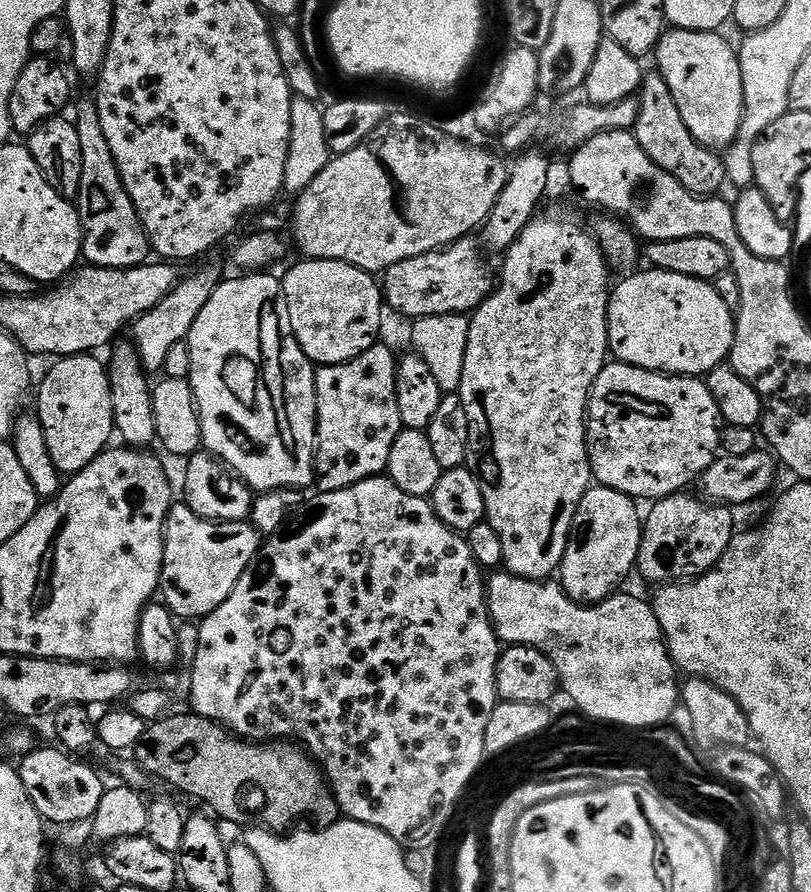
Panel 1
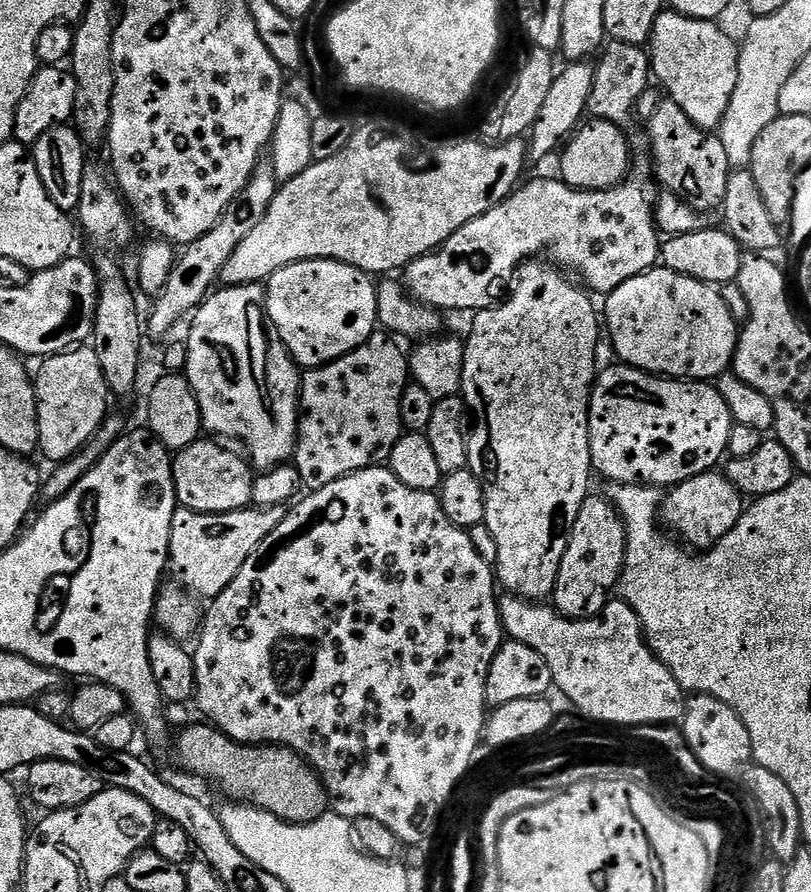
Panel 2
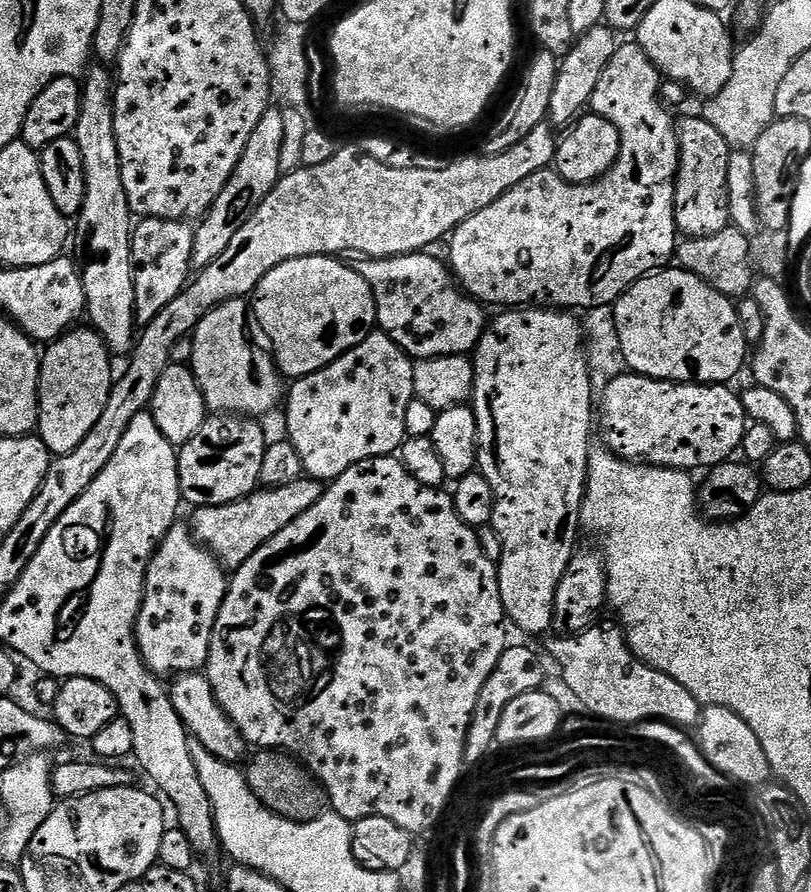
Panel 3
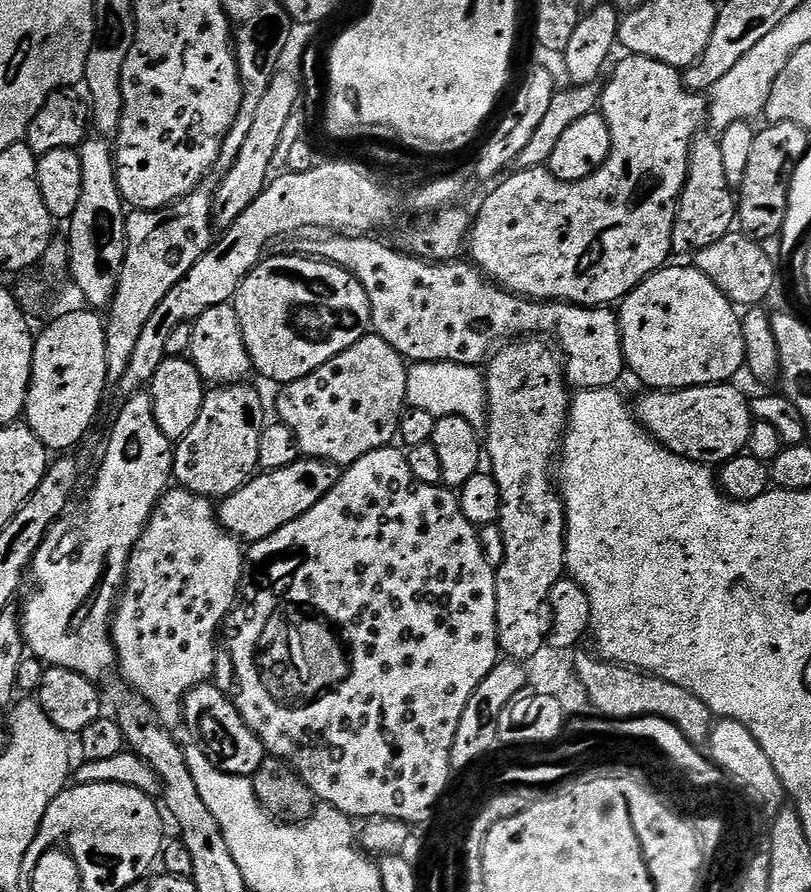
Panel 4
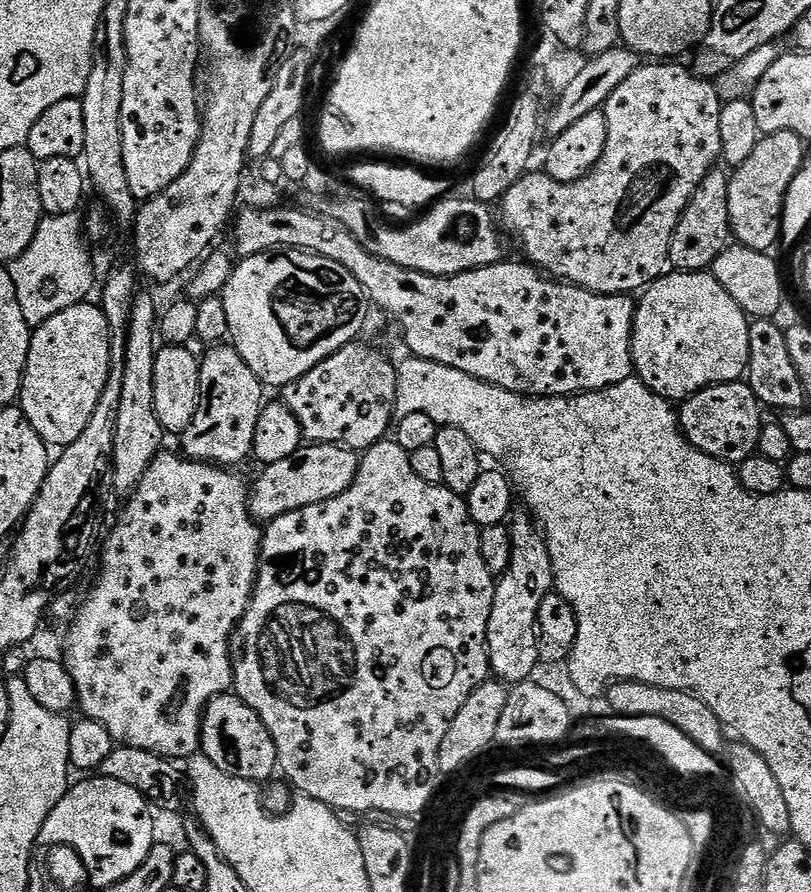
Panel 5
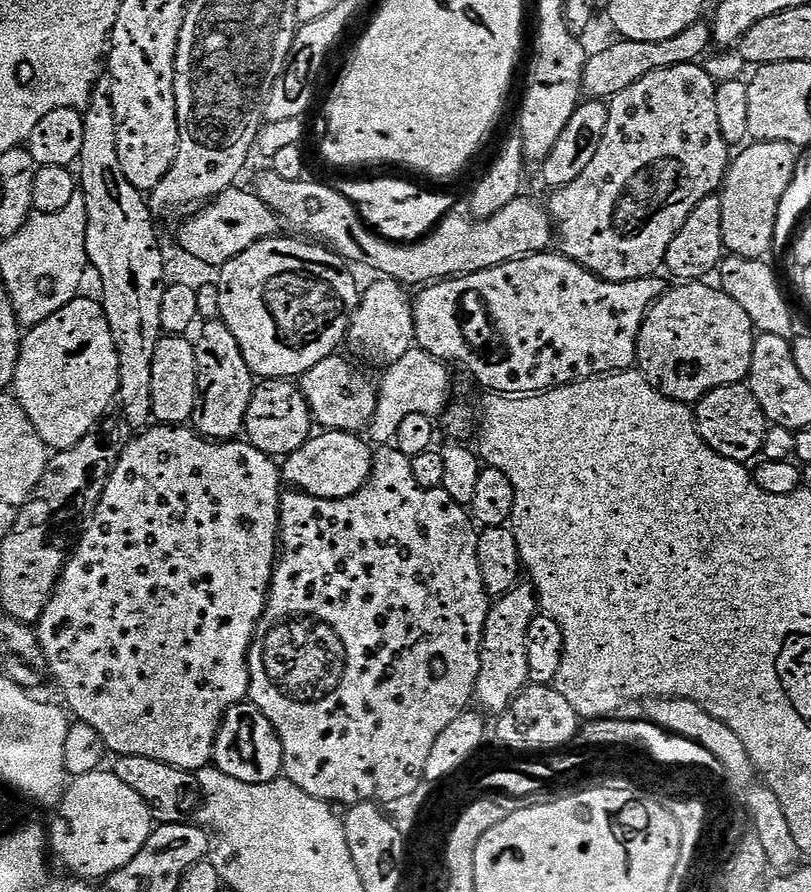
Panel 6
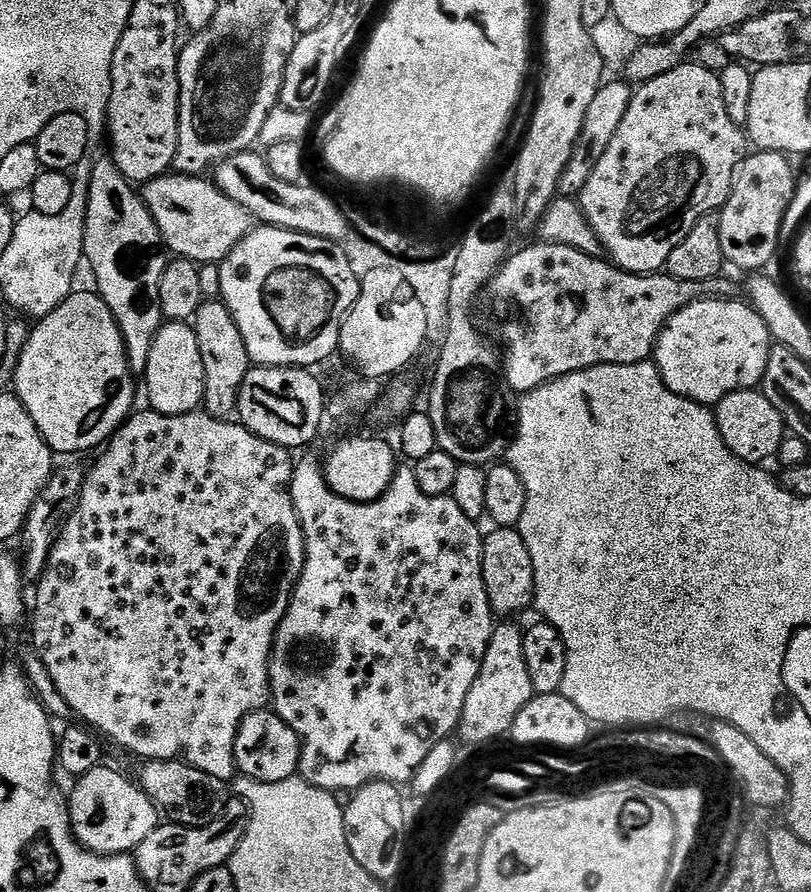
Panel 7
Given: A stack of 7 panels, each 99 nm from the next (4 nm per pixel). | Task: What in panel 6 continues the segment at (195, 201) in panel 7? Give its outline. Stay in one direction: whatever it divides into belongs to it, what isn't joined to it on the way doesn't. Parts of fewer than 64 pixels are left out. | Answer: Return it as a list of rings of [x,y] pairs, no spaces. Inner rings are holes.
[[[241,186],[226,189],[222,195],[217,196],[206,207],[197,211],[192,221],[180,232],[180,248],[188,256],[193,256],[200,264],[209,264],[212,270],[219,269],[220,265],[230,262],[242,250],[250,250],[263,240],[271,240],[282,228],[282,221],[275,212],[262,202],[255,191],[248,192]]]

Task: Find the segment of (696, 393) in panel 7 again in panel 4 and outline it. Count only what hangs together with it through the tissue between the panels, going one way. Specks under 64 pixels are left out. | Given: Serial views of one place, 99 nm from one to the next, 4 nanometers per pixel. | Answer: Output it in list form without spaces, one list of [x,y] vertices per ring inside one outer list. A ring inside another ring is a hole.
[[[665,266],[648,276],[619,305],[627,371],[633,372],[648,390],[729,383],[731,376],[745,367],[741,313],[695,266],[672,267]]]

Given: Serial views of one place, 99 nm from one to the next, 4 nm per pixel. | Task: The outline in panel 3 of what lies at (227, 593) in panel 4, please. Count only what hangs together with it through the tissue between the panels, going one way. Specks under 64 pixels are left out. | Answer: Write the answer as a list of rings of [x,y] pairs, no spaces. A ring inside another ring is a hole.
[[[187,523],[173,524],[148,563],[144,601],[136,619],[136,645],[151,672],[172,678],[182,672],[199,672],[207,665],[212,631],[229,579],[224,565],[192,535]]]

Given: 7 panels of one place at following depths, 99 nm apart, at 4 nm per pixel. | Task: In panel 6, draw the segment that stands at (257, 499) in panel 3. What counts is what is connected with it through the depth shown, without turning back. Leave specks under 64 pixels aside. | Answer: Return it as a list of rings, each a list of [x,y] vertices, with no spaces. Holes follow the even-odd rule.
[[[324,430],[319,434],[313,435],[283,461],[283,483],[323,500],[341,500],[353,496],[358,490],[362,490],[372,472],[373,445],[363,435],[355,432]]]

